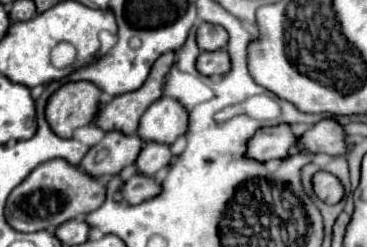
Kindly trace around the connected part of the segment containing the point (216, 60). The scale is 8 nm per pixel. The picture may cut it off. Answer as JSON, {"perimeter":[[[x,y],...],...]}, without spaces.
{"perimeter":[[[215,50],[215,52],[201,52],[197,62],[195,62],[197,70],[203,76],[221,76],[227,74],[231,68],[231,60],[229,54],[225,50]]]}

